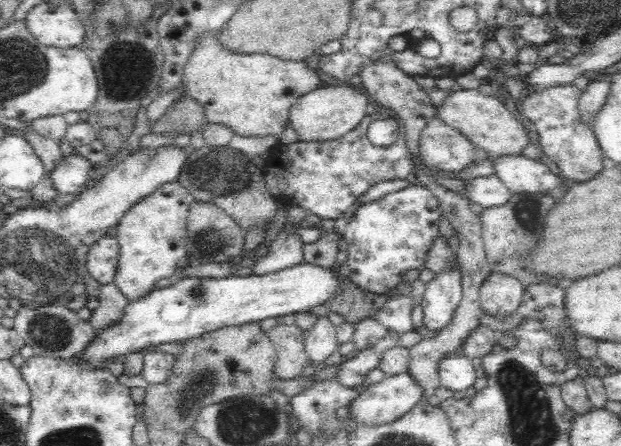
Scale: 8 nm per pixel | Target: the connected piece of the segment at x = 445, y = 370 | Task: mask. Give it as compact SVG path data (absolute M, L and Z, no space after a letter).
M461 352L444 356L444 360L440 360L438 366L441 385L453 392L478 386L476 370L471 361Z

